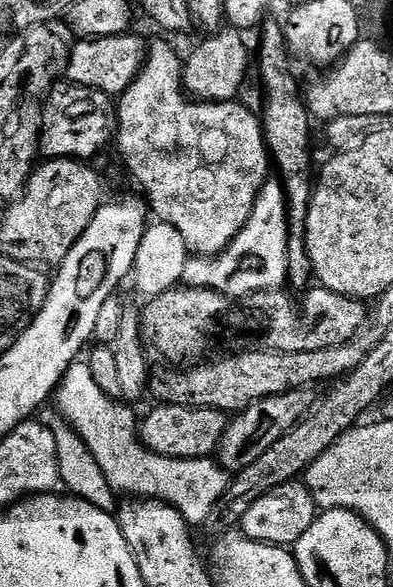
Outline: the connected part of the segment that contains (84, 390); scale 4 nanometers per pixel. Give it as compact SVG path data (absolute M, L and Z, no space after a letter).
M85 361L70 365L56 391L56 398L62 401L65 421L73 426L84 444L88 444L92 456L96 456L96 464L100 464L115 491L122 493L123 490L126 496L159 498L177 508L191 524L205 523L209 514L225 499L232 478L217 461L210 458L165 458L142 445L139 427L136 420L134 424L134 414L130 411L133 409L121 401L107 398L93 380Z

